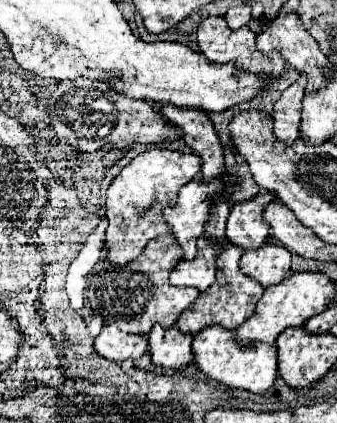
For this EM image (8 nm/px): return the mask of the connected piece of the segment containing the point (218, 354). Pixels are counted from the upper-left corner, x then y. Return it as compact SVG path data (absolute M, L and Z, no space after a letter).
M220 326L204 328L198 334L194 334L192 356L194 356L194 364L208 378L218 380L220 384L230 386L230 388L240 388L240 390L248 390L248 392L266 392L278 376L274 344L240 346L234 338L234 330L226 330Z

